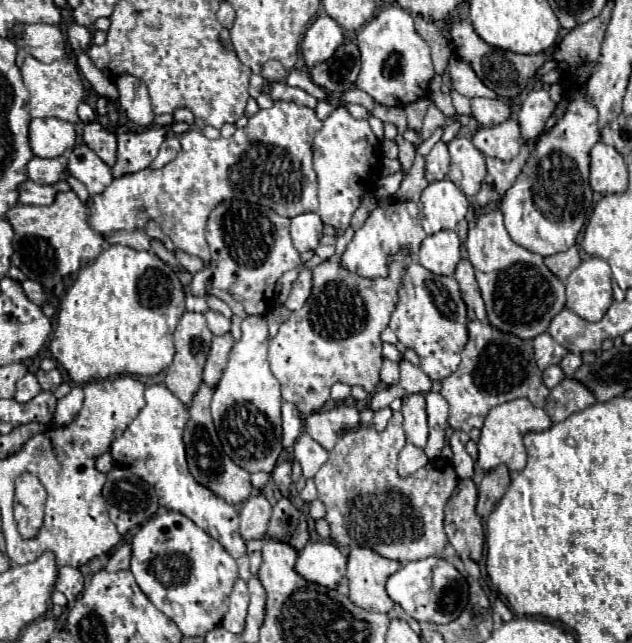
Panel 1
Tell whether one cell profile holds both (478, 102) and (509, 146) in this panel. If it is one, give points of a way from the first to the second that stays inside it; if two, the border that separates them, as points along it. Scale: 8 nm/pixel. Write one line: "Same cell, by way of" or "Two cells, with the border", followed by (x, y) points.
Two cells, with the border (480, 126), (500, 125), (501, 123), (508, 121), (510, 118), (514, 116)

